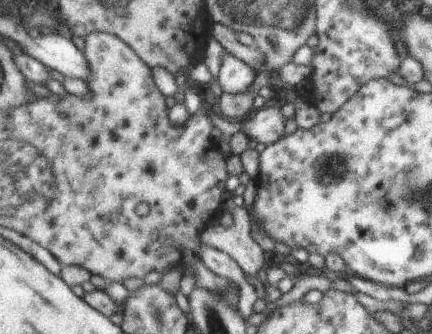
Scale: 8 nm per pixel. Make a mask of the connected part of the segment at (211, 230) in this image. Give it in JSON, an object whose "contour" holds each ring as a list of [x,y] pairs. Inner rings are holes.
{"contour":[[[226,189],[221,195],[222,203],[221,209],[225,209],[233,219],[232,225],[225,228],[221,226],[218,221],[211,221],[199,234],[200,245],[208,246],[226,253],[237,264],[238,267],[245,273],[245,275],[255,275],[256,271],[264,268],[264,251],[252,240],[249,233],[249,215],[247,209],[243,205],[235,206],[232,202],[234,194],[228,192]]]}

